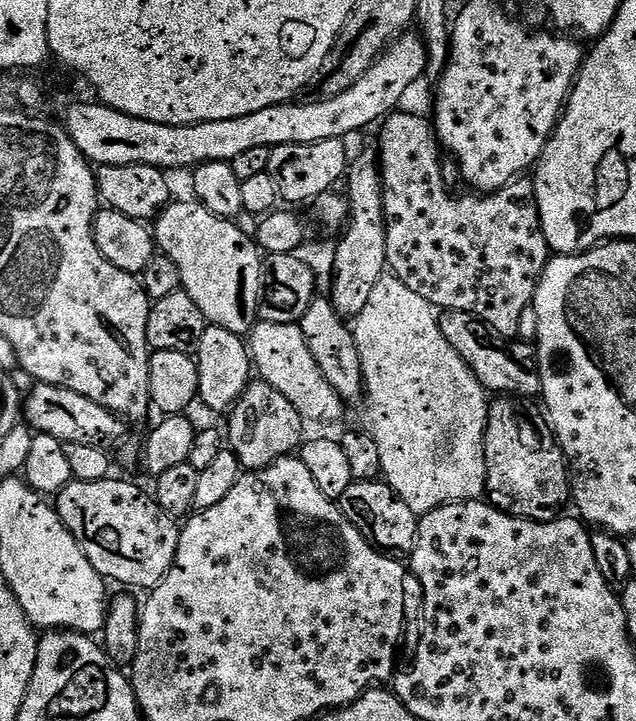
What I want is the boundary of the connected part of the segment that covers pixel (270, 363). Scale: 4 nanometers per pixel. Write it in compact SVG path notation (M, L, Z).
M257 323L250 333L250 351L251 363L259 379L274 386L278 394L286 394L294 410L298 410L298 414L304 417L305 421L339 418L340 408L342 409L340 395L318 370L314 354L310 354L310 346L306 346L306 338L302 338L299 324Z

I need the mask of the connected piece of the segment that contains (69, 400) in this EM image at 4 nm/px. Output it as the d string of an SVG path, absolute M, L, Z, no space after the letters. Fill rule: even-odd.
M37 383L27 393L22 404L22 416L25 421L28 419L27 427L33 433L50 434L64 445L94 446L106 453L111 453L112 448L119 449L125 443L124 435L130 431L129 425L110 410L106 410L106 406L98 406L98 402L90 402L90 398L74 390L66 390L53 384Z

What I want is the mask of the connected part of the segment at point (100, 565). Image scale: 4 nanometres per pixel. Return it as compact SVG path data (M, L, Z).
M109 478L98 482L82 482L72 480L60 495L55 497L54 507L56 513L62 518L62 522L74 534L78 546L90 558L90 566L98 570L98 574L105 581L117 580L120 584L129 584L132 588L144 588L151 590L156 587L162 578L176 563L176 551L180 541L181 525L173 517L168 516L158 506L158 502L151 495L148 496L136 484L128 480L116 480Z

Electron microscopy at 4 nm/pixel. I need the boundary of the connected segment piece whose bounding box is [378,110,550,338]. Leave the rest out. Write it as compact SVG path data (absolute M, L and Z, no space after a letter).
M397 110L391 116L384 117L379 125L380 148L378 147L378 159L380 161L380 177L384 193L382 194L382 210L384 211L384 225L386 226L386 258L391 275L396 276L403 284L410 286L414 294L426 298L433 308L447 310L449 312L465 312L474 314L479 320L488 323L488 327L501 338L519 337L520 323L524 315L529 315L536 299L536 288L540 284L542 274L546 270L550 259L550 249L546 242L546 234L542 234L542 222L538 214L538 202L536 201L536 185L531 179L521 178L513 180L511 184L500 188L497 192L487 194L468 194L472 196L451 196L448 188L444 185L444 168L440 165L442 149L439 140L436 139L436 130L431 119L424 116L415 116L412 112Z

